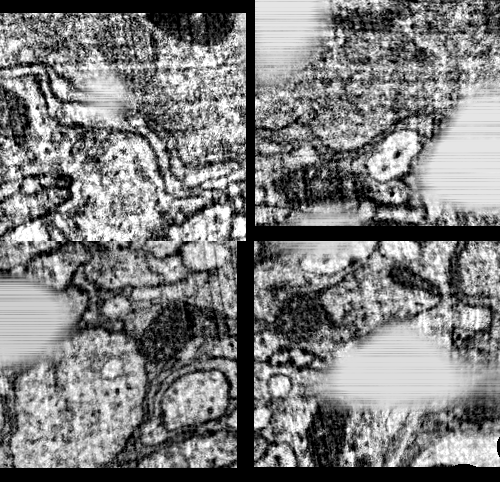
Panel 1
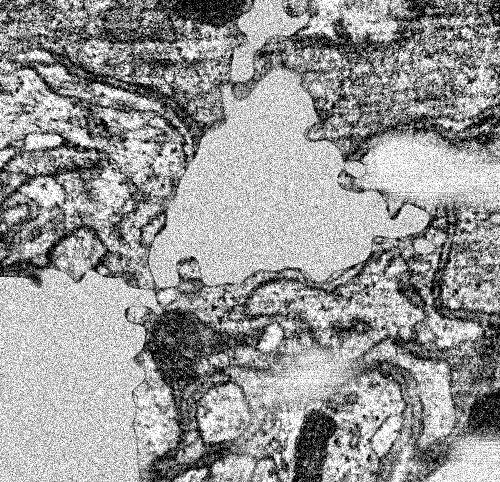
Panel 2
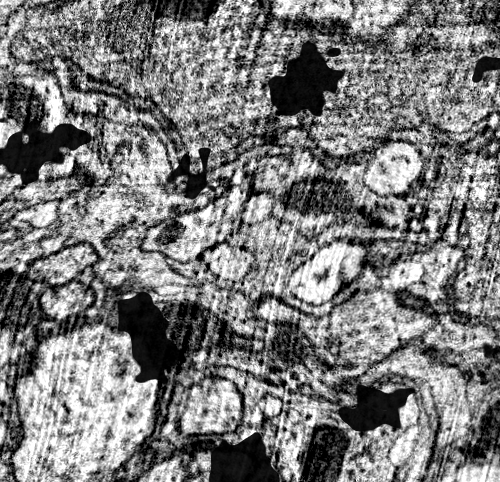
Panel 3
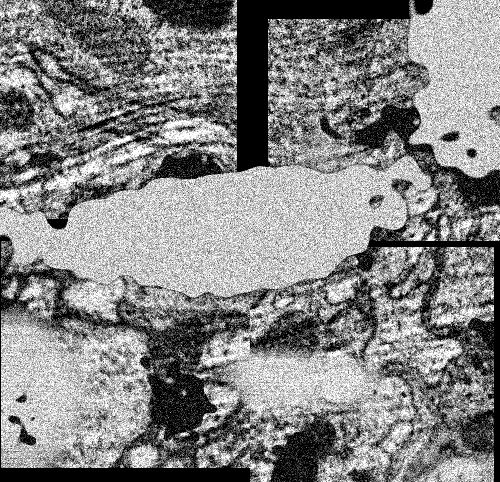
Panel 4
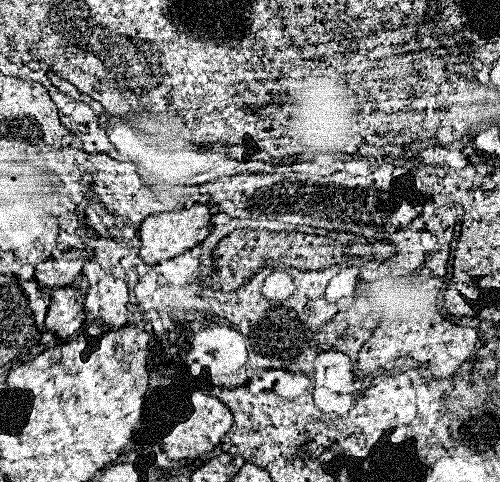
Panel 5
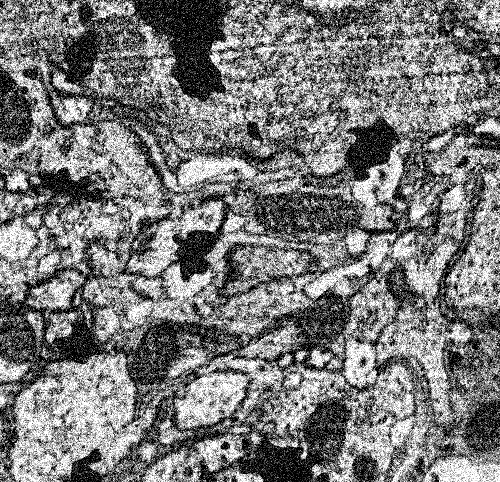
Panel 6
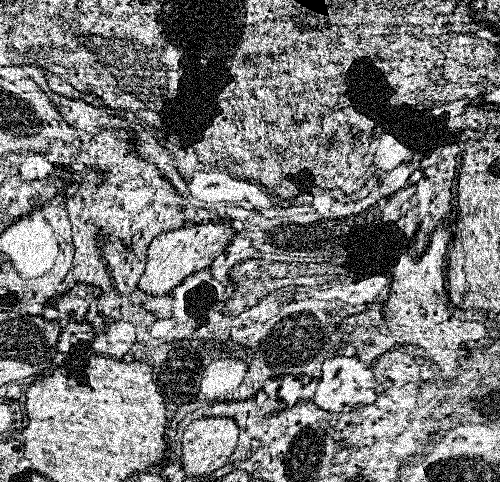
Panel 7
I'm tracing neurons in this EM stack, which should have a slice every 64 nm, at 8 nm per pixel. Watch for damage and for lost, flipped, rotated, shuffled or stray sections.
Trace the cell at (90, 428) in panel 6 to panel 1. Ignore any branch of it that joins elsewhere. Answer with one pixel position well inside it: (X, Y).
(78, 409)

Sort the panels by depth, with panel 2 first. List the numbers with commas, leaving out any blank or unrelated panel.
2, 3, 1, 6, 7, 4, 5

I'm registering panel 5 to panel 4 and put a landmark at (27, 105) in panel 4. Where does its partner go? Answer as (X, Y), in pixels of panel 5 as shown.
(37, 117)

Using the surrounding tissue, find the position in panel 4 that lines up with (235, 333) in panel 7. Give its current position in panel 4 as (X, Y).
(246, 308)

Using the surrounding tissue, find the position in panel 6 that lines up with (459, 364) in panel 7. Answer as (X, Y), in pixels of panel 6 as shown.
(445, 379)

